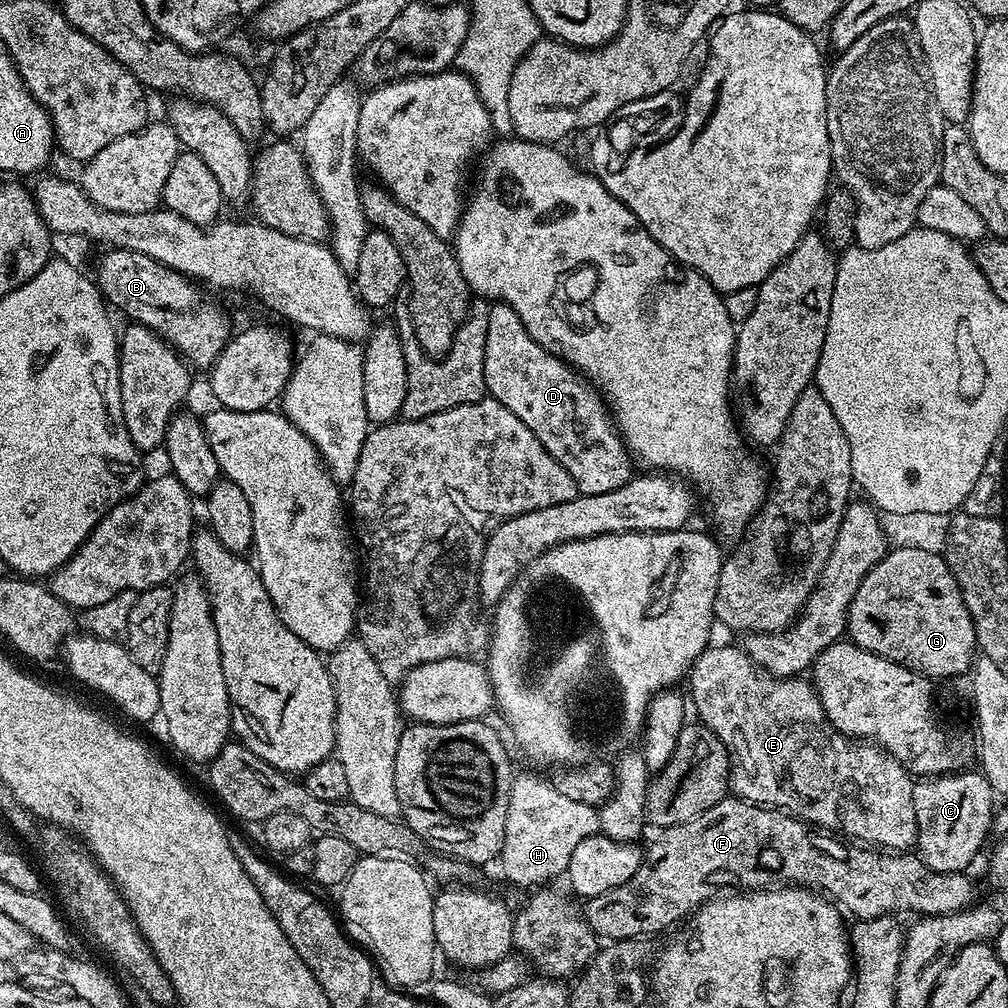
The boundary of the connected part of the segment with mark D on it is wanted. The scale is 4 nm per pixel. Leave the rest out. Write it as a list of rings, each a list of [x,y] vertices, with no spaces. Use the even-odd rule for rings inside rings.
[[[496,302],[489,307],[484,357],[486,358],[487,395],[491,397],[491,399],[502,402],[502,406],[506,406],[506,410],[510,410],[510,414],[518,414],[518,418],[522,418],[522,422],[526,422],[526,426],[530,426],[530,430],[534,430],[538,442],[542,442],[542,446],[546,446],[548,453],[566,469],[570,474],[570,478],[574,478],[576,491],[579,495],[589,496],[590,494],[607,494],[609,490],[618,490],[618,486],[626,486],[626,482],[632,480],[634,475],[632,454],[628,451],[628,445],[624,443],[624,437],[620,435],[599,391],[593,388],[592,385],[572,367],[572,365],[566,363],[565,360],[561,360],[560,357],[555,356],[550,350],[546,350],[542,347],[541,344],[531,336],[522,322],[522,318],[518,316],[516,311],[512,309],[509,304]]]

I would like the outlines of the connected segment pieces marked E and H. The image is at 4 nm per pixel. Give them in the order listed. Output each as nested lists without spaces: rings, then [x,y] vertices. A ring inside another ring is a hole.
[[[709,646],[697,658],[686,677],[686,685],[692,691],[690,704],[696,707],[699,723],[713,732],[728,752],[730,761],[730,788],[742,800],[749,800],[751,804],[762,804],[765,808],[779,808],[807,820],[809,824],[825,829],[844,838],[851,838],[864,846],[879,846],[884,850],[908,850],[916,843],[916,811],[914,810],[914,777],[906,771],[889,752],[885,752],[879,744],[865,742],[850,736],[843,736],[839,730],[826,718],[816,696],[816,689],[804,678],[789,678],[786,676],[771,676],[765,668],[760,667],[743,647],[715,648]]]
[[[517,775],[510,790],[506,834],[498,865],[510,883],[532,890],[555,881],[552,880],[555,876],[563,877],[575,848],[599,832],[599,811],[593,805],[566,798],[562,790],[554,787],[551,779]]]

